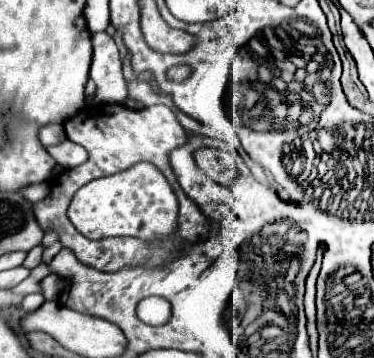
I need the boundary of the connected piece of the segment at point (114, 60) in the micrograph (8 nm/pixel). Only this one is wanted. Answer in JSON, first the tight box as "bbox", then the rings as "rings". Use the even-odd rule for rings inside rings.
{"bbox":[89,34,127,104],"rings":[[[93,34],[93,60],[89,78],[97,84],[97,104],[121,104],[127,98],[127,82],[121,72],[121,58],[115,40],[107,34]]]}

